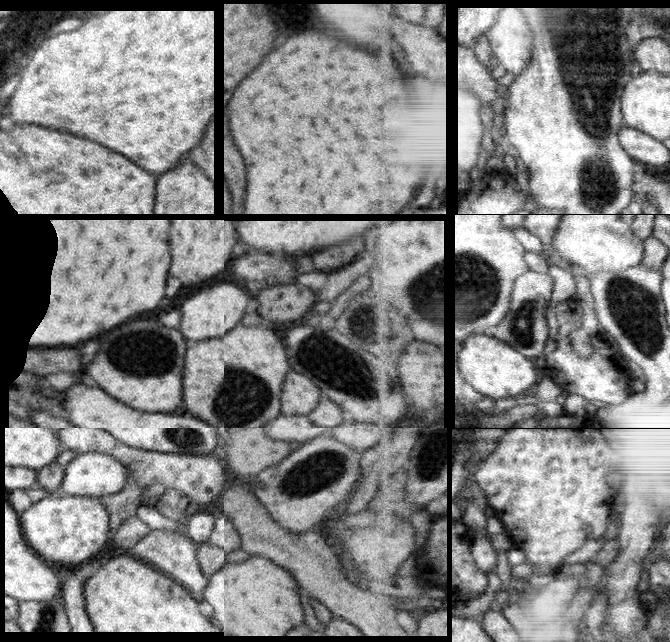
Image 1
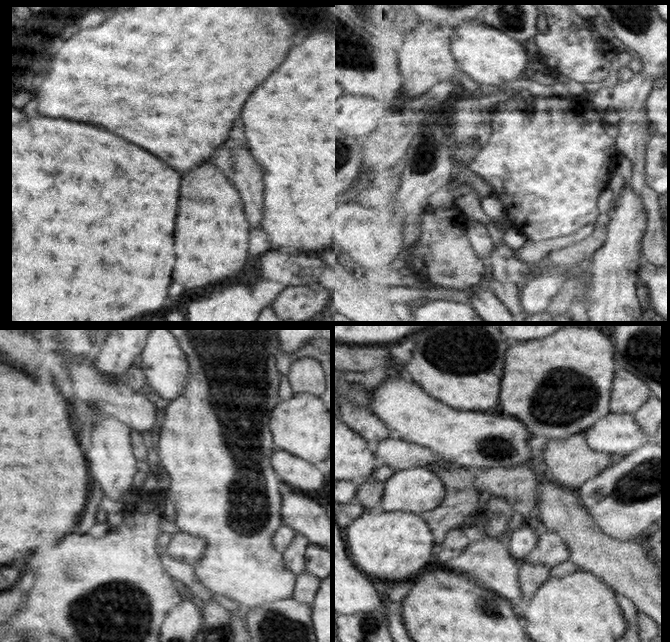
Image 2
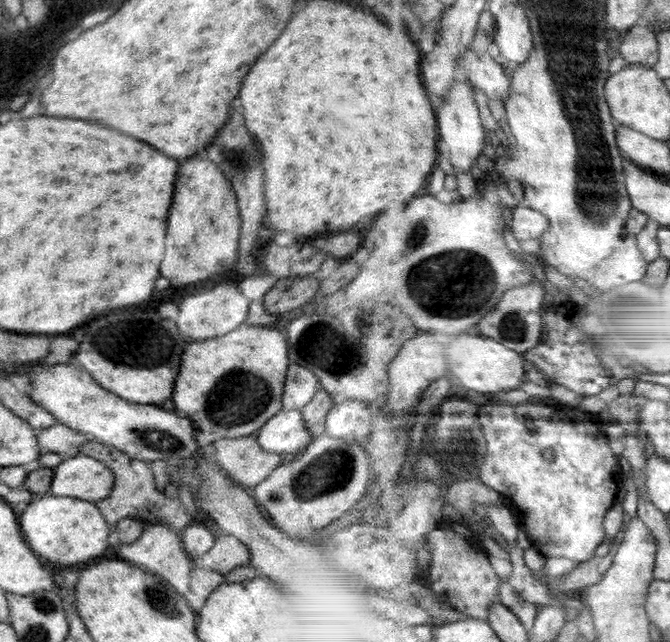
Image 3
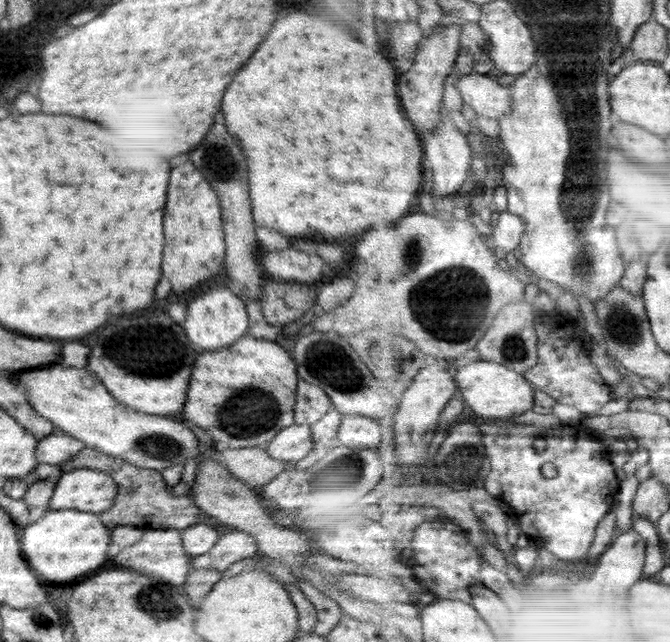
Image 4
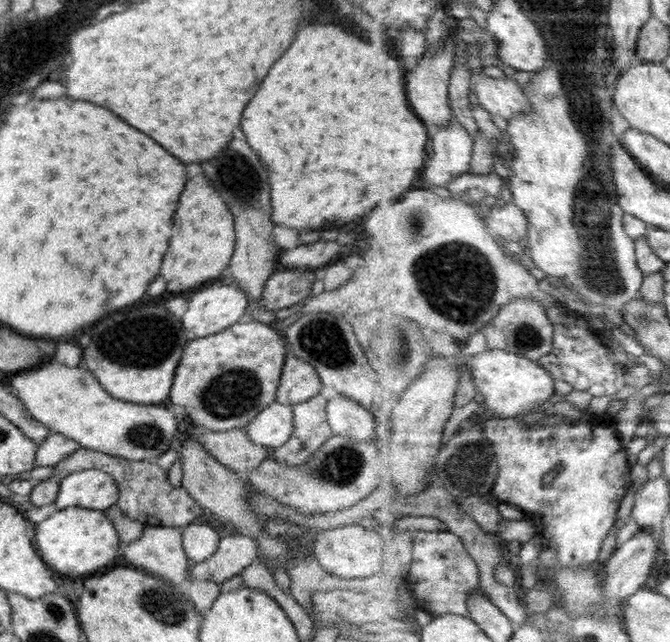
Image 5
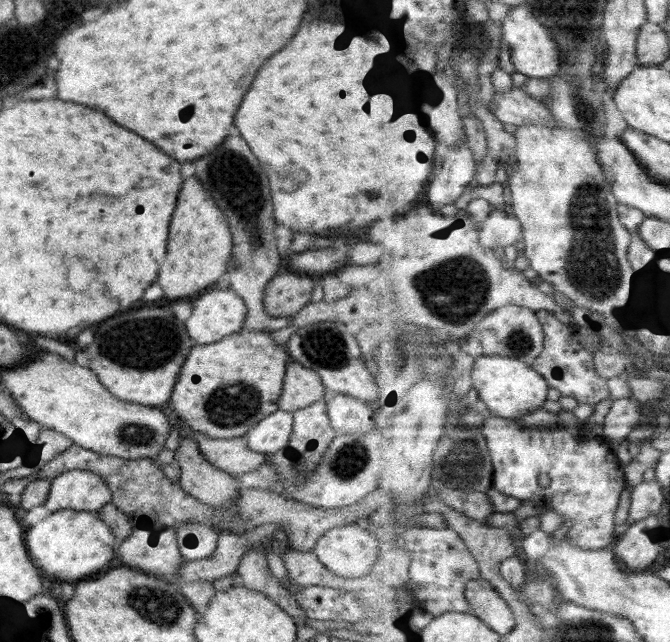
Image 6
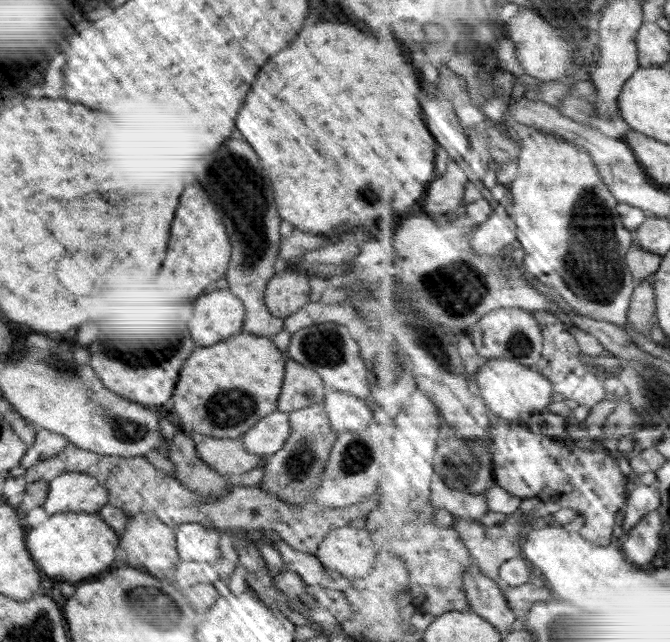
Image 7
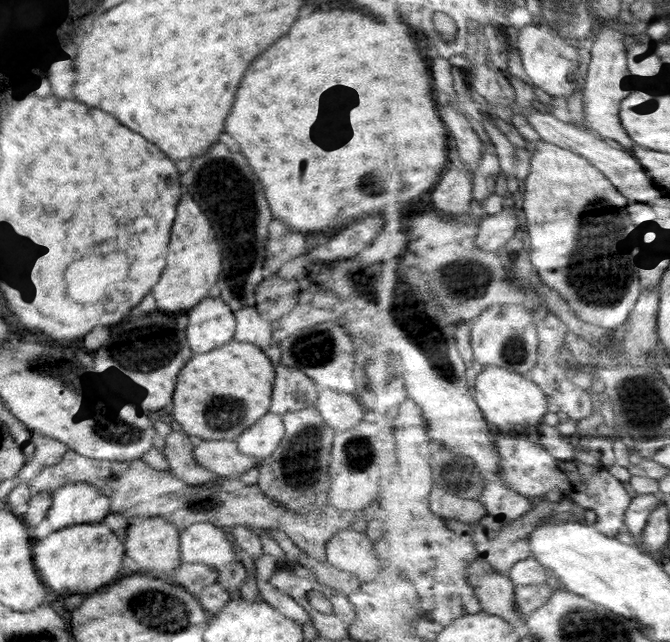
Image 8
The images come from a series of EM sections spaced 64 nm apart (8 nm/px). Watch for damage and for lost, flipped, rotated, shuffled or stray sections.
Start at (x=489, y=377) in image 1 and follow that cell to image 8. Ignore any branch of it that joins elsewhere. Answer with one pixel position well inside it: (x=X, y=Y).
(x=510, y=403)

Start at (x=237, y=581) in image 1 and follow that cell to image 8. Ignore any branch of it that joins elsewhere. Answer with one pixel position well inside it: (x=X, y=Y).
(x=253, y=641)

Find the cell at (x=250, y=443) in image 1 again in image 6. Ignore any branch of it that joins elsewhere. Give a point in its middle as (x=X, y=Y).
(x=232, y=455)

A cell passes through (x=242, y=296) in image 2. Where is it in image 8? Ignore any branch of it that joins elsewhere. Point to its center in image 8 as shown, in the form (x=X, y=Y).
(x=210, y=325)

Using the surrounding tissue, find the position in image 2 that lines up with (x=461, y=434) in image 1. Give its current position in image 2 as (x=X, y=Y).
(x=454, y=117)

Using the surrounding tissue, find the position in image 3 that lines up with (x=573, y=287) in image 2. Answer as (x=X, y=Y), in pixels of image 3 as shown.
(x=584, y=609)

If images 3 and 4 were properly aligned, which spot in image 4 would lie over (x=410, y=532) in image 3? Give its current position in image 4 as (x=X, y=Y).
(x=403, y=523)

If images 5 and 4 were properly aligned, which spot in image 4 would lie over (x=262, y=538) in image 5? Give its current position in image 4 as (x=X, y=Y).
(x=266, y=532)

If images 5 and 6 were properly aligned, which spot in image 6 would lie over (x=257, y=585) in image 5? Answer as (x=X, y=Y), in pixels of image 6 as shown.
(x=255, y=579)

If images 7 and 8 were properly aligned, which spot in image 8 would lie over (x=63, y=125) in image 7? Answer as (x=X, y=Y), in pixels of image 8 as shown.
(x=67, y=126)

